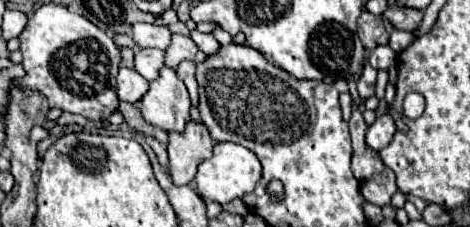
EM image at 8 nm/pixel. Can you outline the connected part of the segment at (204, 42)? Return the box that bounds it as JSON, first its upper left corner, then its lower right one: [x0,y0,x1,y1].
[190,31,220,55]

